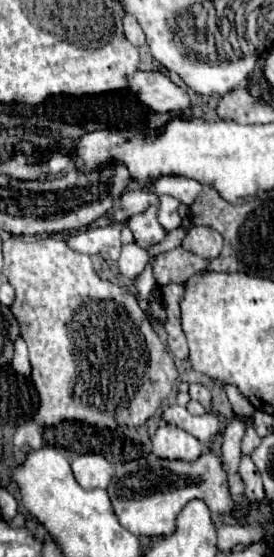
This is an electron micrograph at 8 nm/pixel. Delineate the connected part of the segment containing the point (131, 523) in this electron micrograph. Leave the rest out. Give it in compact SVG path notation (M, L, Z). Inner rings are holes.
M203 453L197 461L169 461L155 455L147 455L117 467L115 477L107 487L113 511L119 523L133 535L161 537L175 531L175 517L191 499L203 499L211 513L229 513L233 501L229 497L227 477L221 467L221 459L215 453Z

